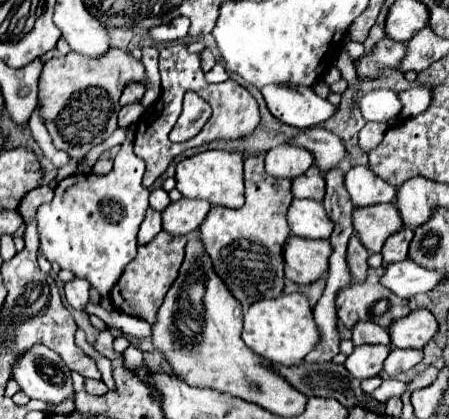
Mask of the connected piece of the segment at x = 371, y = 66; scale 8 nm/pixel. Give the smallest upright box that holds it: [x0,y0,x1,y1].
[354,36,406,80]

